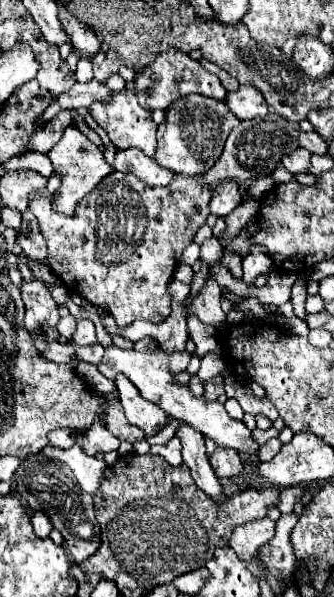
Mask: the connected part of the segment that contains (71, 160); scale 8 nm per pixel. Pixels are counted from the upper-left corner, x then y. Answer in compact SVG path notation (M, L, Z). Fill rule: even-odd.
M66 127L60 143L48 153L52 165L54 165L54 171L62 175L62 185L58 189L60 197L54 201L54 207L56 211L64 213L64 215L74 215L74 207L76 203L88 195L100 181L102 177L106 177L110 171L112 171L112 165L106 161L104 153L100 151L100 147L92 141L88 141L76 127Z

